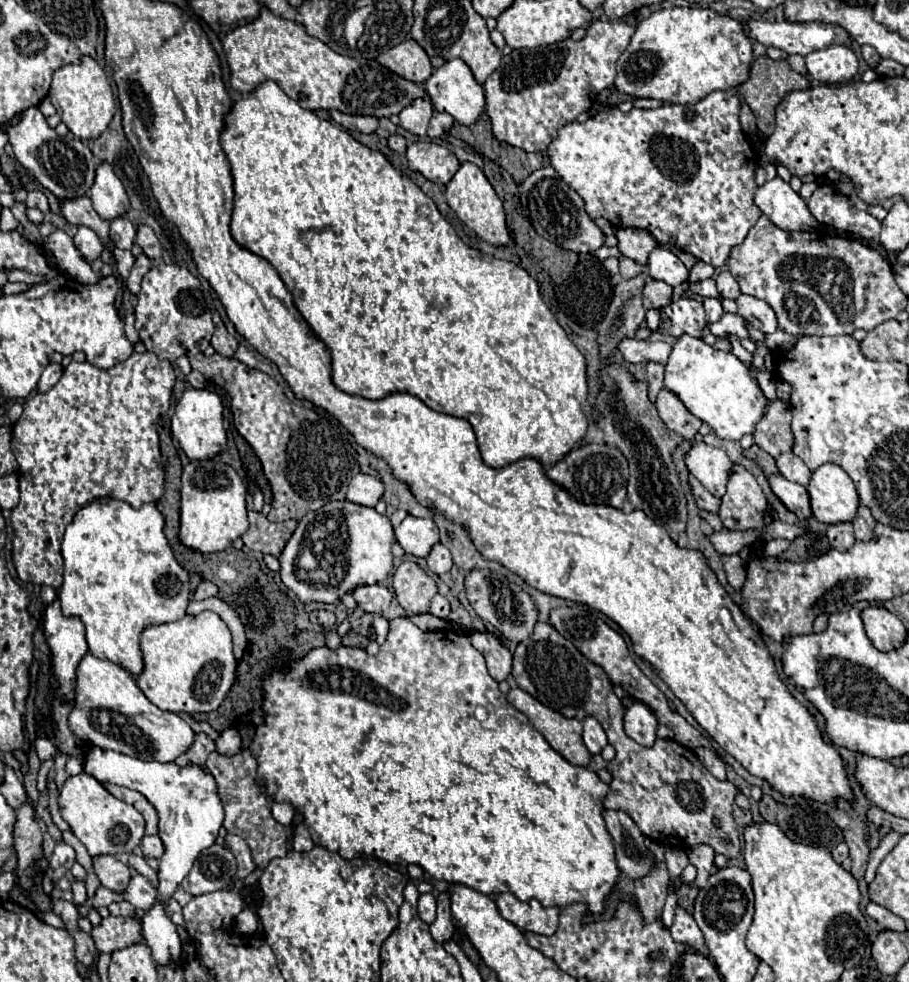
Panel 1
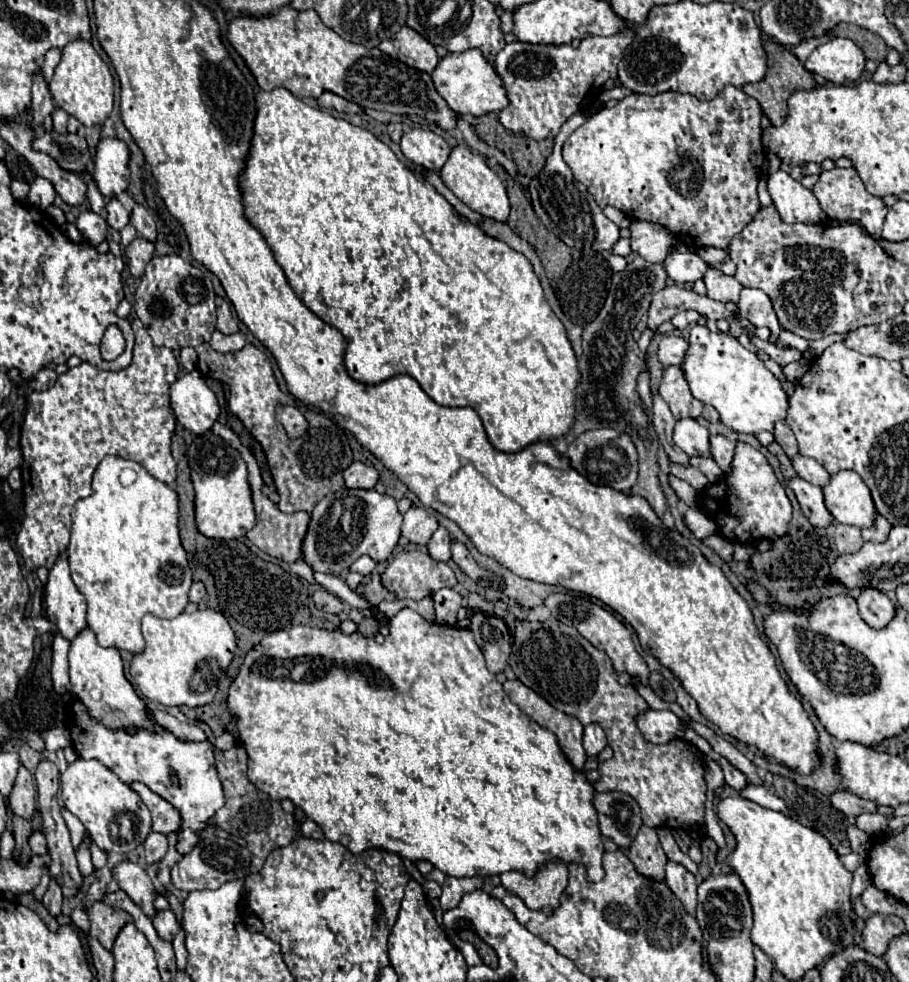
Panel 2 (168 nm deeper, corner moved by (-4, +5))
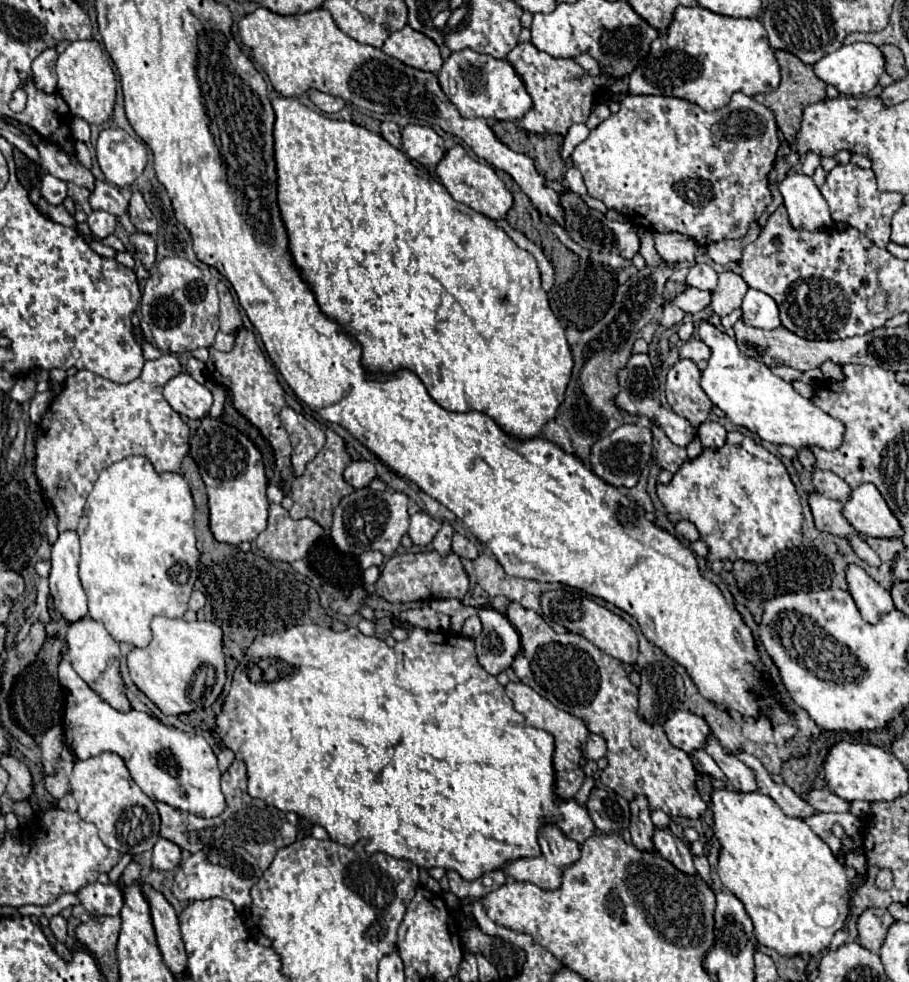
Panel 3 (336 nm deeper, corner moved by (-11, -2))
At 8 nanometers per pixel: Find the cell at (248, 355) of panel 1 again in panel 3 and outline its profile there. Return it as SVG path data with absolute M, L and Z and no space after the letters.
M218 332L216 334L214 348L220 350L220 352L230 352L234 348L234 336L232 334L224 334L224 332Z

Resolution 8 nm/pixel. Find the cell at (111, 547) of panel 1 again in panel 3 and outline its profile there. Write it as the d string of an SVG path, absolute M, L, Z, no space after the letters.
M142 456L124 458L100 472L94 490L88 494L80 518L78 536L82 544L80 580L88 596L90 616L102 622L108 634L134 648L146 648L152 640L152 616L182 618L198 578L198 550L194 536L194 502L186 480L180 474L158 474Z

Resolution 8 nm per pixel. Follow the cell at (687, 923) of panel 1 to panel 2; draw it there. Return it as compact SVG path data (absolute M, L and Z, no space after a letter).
M667 861L665 881L671 887L671 891L679 897L679 901L683 901L683 905L687 905L687 911L695 913L695 905L697 905L697 891L695 891L697 881L695 881L695 875L689 873L681 863Z

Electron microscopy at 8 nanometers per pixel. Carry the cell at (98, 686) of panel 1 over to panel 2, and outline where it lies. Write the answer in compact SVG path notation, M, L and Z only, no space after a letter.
M85 627L79 635L71 641L69 649L69 675L73 693L87 705L93 717L99 717L105 725L135 725L135 729L163 729L147 715L145 701L135 693L133 685L125 679L123 661L115 647L101 647L95 639L95 633Z

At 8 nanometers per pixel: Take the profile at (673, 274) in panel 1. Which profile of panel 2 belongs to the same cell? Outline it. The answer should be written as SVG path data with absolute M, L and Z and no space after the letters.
M669 253L665 259L667 275L677 283L695 283L697 279L703 279L707 271L707 263L697 253Z

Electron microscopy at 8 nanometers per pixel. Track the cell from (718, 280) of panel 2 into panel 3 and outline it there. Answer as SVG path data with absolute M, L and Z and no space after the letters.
M722 272L720 278L718 278L718 286L712 292L710 308L718 316L728 316L732 310L742 306L742 298L744 298L746 290L748 290L748 286L738 274Z

